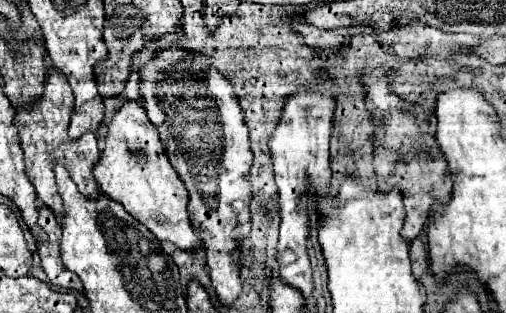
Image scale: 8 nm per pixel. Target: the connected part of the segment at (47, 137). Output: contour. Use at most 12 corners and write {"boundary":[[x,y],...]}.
{"boundary":[[58,70],[32,110],[16,110],[26,174],[38,200],[64,218],[54,180],[62,164],[84,198],[96,136],[68,138],[72,90]]}

